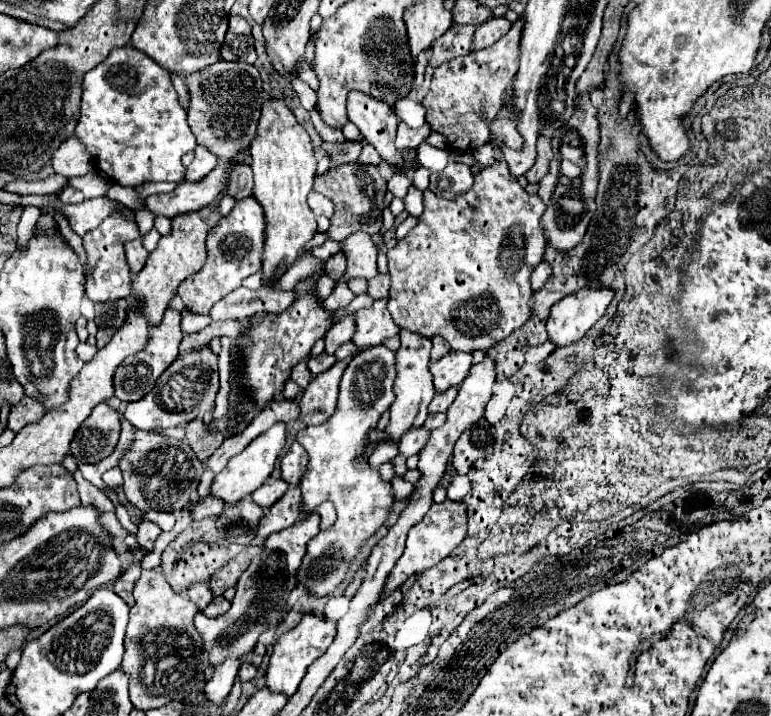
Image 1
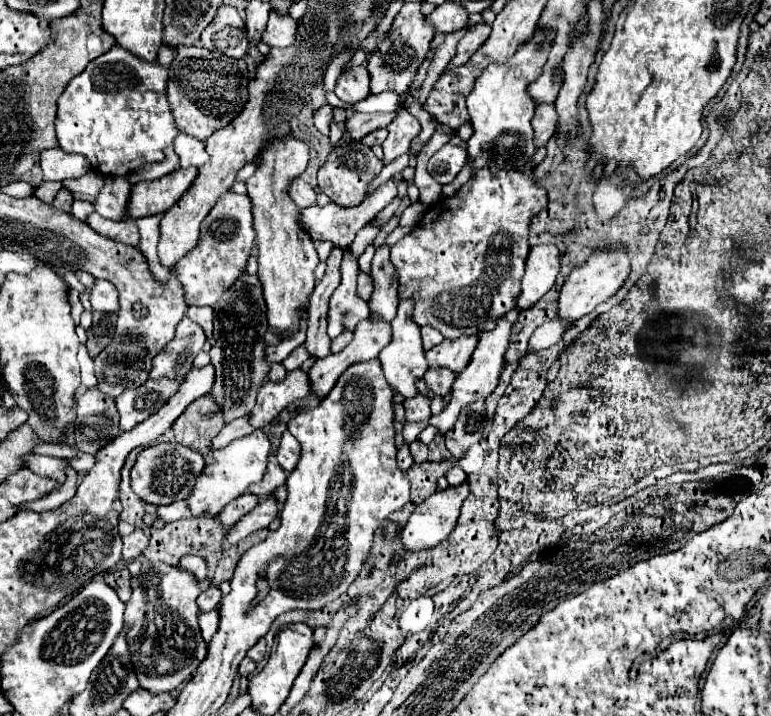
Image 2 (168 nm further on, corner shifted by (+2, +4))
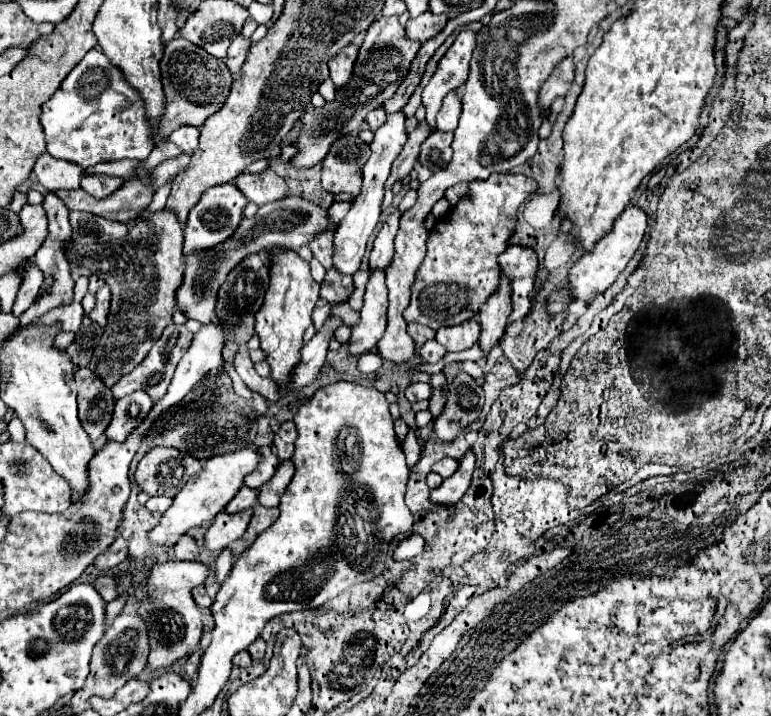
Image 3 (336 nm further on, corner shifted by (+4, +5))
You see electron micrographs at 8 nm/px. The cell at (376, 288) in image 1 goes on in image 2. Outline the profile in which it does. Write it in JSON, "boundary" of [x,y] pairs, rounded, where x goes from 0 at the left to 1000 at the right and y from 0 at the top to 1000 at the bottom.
{"boundary":[[[464,380],[464,413],[467,413],[470,419],[477,419],[480,411],[482,411],[482,405],[485,405],[485,391],[482,391],[482,385],[475,383],[475,380]]]}

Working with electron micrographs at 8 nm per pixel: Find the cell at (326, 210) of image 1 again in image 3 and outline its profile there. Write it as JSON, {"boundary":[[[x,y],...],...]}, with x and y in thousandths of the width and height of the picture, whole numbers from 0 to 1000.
{"boundary":[[[345,236],[340,242],[311,242],[304,253],[304,258],[309,258],[309,264],[316,270],[316,275],[322,281],[329,281],[332,286],[340,284],[350,284],[353,278],[366,278],[374,270],[371,253],[366,247],[361,247],[353,236]]]}

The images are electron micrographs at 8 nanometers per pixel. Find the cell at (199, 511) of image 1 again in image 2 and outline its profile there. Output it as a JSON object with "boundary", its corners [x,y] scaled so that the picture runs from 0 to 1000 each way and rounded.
{"boundary":[[[226,701],[220,707],[205,707],[205,718],[210,718],[210,723],[215,729],[226,729],[231,723],[246,721],[246,709],[244,709],[241,701]]]}

